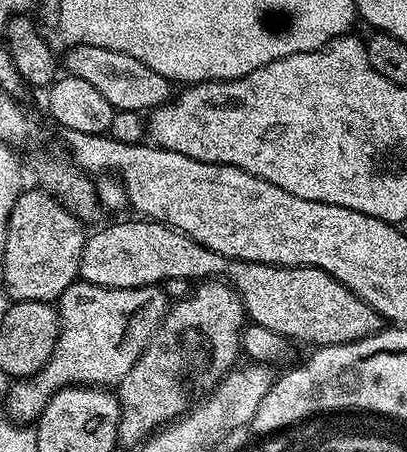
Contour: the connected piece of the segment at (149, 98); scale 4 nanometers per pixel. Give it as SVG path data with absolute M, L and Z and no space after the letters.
M69 44L68 50L62 55L62 65L67 76L86 79L100 94L106 98L113 110L119 111L151 111L165 105L174 96L173 82L168 81L158 71L150 71L142 59L134 59L134 55L122 51L110 51L110 47L94 47L93 45Z

